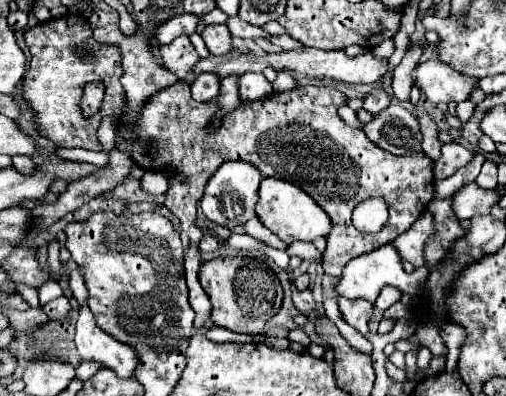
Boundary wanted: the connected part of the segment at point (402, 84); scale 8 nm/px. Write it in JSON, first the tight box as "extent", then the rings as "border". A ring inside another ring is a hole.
{"extent":[392,44,424,100],"border":[[[410,44],[408,54],[396,66],[394,80],[392,80],[392,90],[394,90],[394,96],[398,100],[410,100],[410,88],[412,88],[412,76],[410,74],[416,68],[422,54],[424,54],[424,50],[422,50],[420,44]]]}

